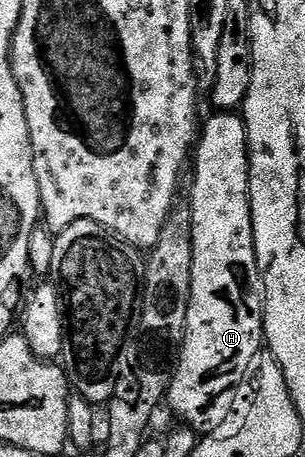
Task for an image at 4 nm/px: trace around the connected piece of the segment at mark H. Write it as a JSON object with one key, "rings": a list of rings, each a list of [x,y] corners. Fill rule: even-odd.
{"rings":[[[221,110],[209,121],[204,121],[199,132],[199,139],[195,145],[195,164],[197,160],[197,173],[193,176],[193,197],[187,200],[193,210],[193,261],[191,262],[191,302],[187,306],[187,330],[185,341],[181,347],[181,357],[177,363],[177,369],[173,375],[173,381],[169,387],[167,408],[170,408],[178,416],[182,425],[189,425],[198,434],[216,433],[221,424],[222,417],[229,411],[230,400],[233,393],[228,393],[228,386],[241,377],[242,369],[248,364],[249,357],[265,344],[265,282],[261,265],[257,262],[255,254],[255,242],[253,241],[253,215],[251,214],[251,202],[249,201],[249,143],[247,142],[247,130],[244,119],[240,115],[229,110]]]}

